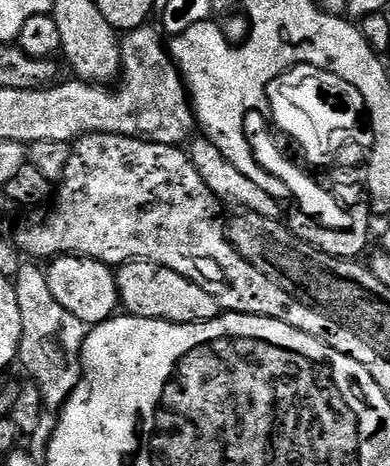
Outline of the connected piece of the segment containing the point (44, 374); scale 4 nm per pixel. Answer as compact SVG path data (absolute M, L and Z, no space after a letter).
M23 262L16 276L22 318L22 344L17 362L26 366L29 378L42 391L43 400L58 409L69 402L82 380L82 346L86 343L88 327L56 301L47 272L33 265L38 266Z

